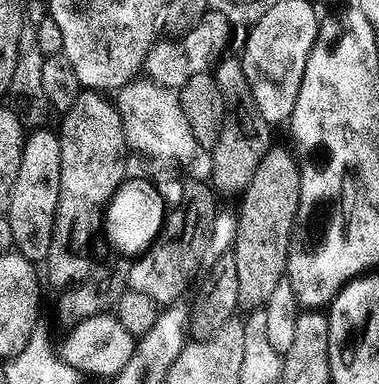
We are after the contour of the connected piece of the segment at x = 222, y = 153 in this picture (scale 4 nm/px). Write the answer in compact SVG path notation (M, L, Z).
M225 56L215 66L214 76L222 91L224 104L224 126L218 135L218 143L210 151L212 154L212 175L210 185L217 194L243 194L244 188L254 179L254 170L262 163L262 155L274 144L273 126L262 119L262 111L254 103L254 91L250 91L250 79L246 79L246 71L235 56Z

